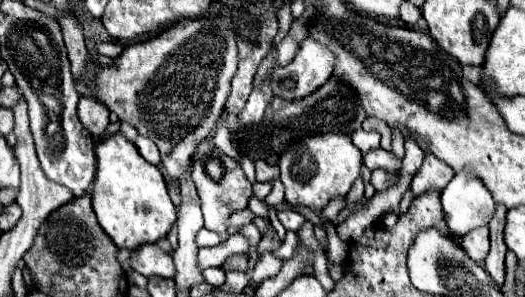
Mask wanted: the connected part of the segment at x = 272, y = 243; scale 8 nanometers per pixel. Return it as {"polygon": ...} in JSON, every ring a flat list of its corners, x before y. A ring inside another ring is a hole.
{"polygon":[[264,218,264,221,268,224,269,229,267,234,262,236,262,239,257,247,258,256,261,256,261,253,265,251,270,251,271,249,277,250,281,246,281,241,276,232,274,232,274,228,271,225,271,222,268,218]]}

